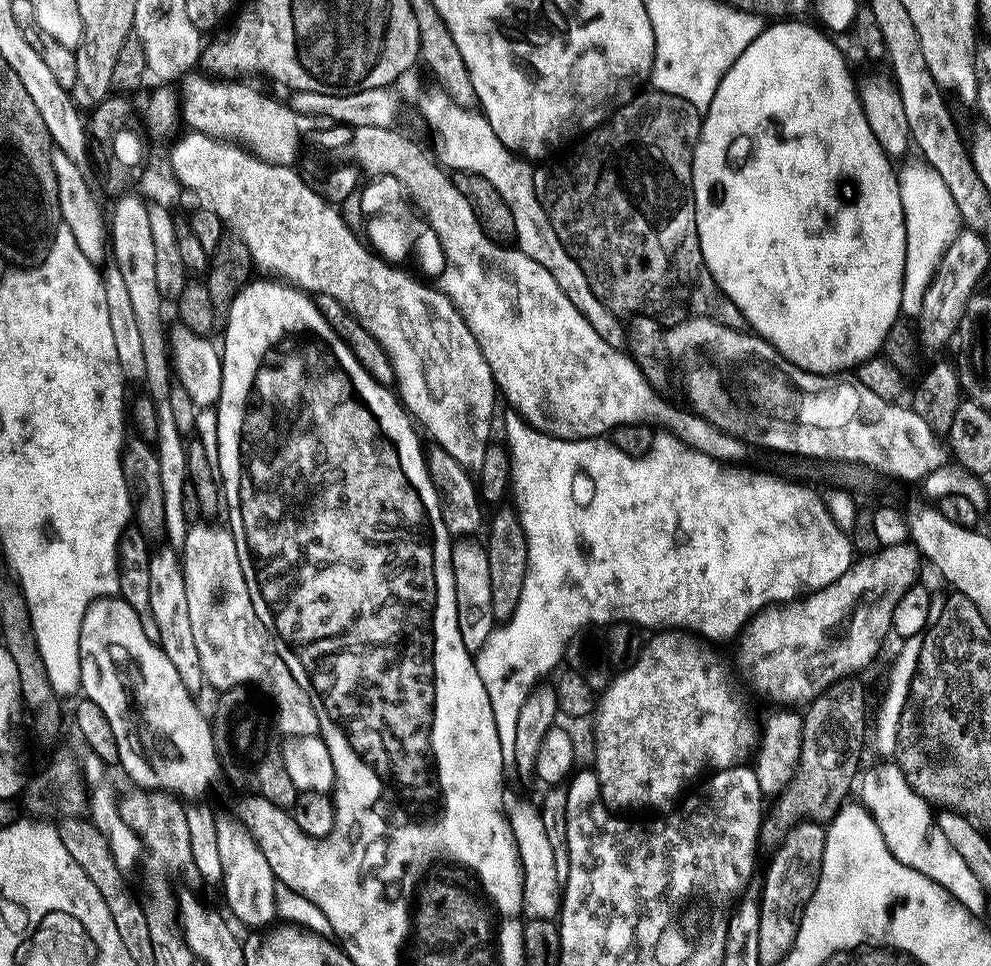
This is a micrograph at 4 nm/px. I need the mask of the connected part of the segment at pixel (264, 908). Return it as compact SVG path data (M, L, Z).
M220 818L216 821L224 900L228 903L229 910L246 927L252 928L248 930L260 930L256 928L264 927L267 929L277 919L274 898L277 879L272 872L270 862L256 845L248 829L239 821L232 820Z

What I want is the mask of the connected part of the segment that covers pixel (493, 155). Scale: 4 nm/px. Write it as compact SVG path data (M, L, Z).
M441 86L428 88L420 96L420 112L432 131L432 144L436 147L434 156L445 169L453 173L469 172L478 174L502 194L502 202L510 206L510 218L514 218L515 247L526 258L534 258L538 266L546 266L550 274L554 274L554 282L562 286L562 294L578 306L582 318L598 330L602 342L610 342L610 346L623 349L628 342L628 334L621 317L611 312L605 304L590 290L588 275L582 270L582 266L562 246L558 234L554 234L554 226L550 226L550 218L546 218L546 210L542 210L542 202L538 202L538 194L534 194L533 165L525 157L511 152L494 134L494 126L483 112L473 110L471 107L459 104L449 92Z

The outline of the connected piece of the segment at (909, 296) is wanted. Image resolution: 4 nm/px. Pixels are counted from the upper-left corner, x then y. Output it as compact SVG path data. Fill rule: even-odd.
M917 162L908 164L898 172L900 197L906 222L906 266L902 282L901 313L905 317L919 317L922 298L928 289L936 266L950 247L952 240L961 232L962 221L958 206L954 206L954 198L950 198L950 190L946 190L946 182L942 182L942 174L938 174L929 164Z

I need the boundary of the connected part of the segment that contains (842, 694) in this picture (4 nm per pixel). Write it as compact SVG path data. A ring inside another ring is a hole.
M855 675L835 680L820 696L815 696L807 705L803 713L804 725L800 739L800 757L796 762L796 769L784 791L775 797L776 805L767 809L766 815L760 822L759 843L768 850L779 848L784 841L788 829L798 821L831 822L837 810L849 799L848 791L853 791L858 780L860 755L864 752L864 719L868 716L868 704L864 701L864 684Z

